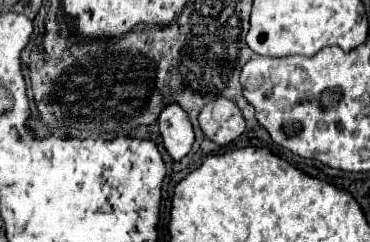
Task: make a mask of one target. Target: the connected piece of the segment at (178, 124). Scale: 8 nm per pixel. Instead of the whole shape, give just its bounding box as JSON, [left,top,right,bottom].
[159,104,195,160]

